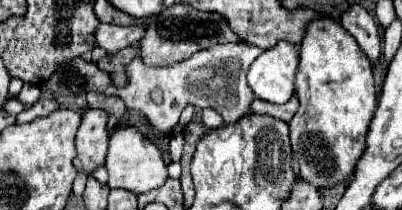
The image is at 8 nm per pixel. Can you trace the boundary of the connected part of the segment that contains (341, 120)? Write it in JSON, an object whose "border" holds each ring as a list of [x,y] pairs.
{"border":[[[331,18],[315,20],[307,26],[307,34],[301,42],[301,64],[297,72],[297,96],[299,96],[299,110],[289,122],[291,128],[291,148],[293,160],[299,166],[299,176],[305,178],[309,184],[315,184],[319,190],[331,190],[343,182],[349,182],[355,174],[355,166],[365,152],[365,138],[379,104],[375,94],[373,82],[373,68],[369,58],[359,50],[357,42]]]}

